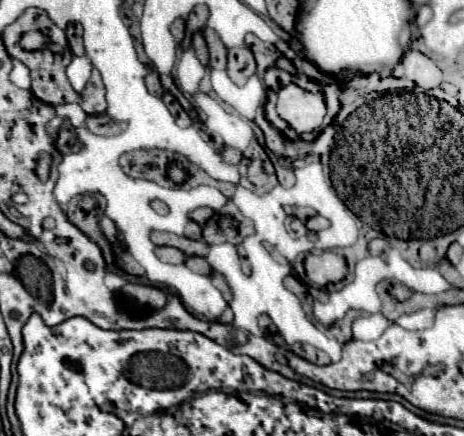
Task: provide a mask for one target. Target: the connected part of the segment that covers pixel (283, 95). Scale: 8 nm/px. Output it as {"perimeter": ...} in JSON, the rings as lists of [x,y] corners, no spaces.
{"perimeter":[[[289,83],[279,91],[277,111],[299,135],[313,133],[321,127],[325,117],[325,99],[319,91],[311,93],[295,83]]]}

